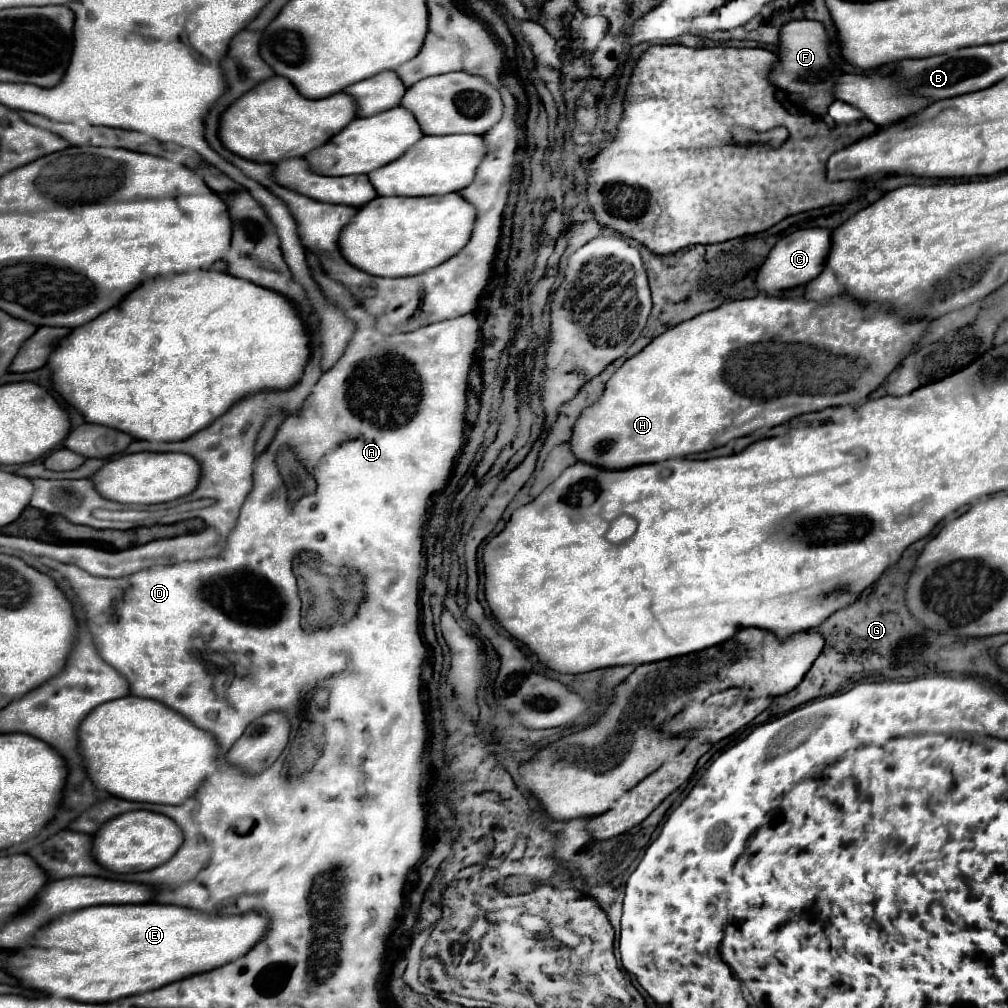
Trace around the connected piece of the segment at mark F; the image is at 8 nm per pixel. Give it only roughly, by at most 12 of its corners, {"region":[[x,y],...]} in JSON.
{"region":[[818,21],[780,29],[768,79],[826,115],[840,69]]}

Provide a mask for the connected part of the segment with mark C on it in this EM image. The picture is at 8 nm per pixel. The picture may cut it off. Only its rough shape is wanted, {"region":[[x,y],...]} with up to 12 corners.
{"region":[[828,229],[794,231],[756,273],[758,291],[776,295],[822,273]]}

